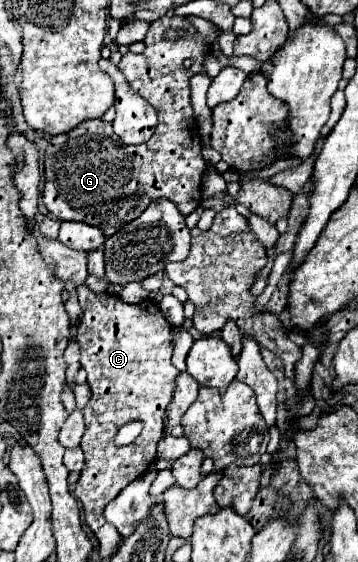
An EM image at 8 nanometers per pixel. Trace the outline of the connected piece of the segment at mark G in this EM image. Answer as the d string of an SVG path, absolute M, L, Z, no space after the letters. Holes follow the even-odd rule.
M163 16L152 22L143 42L147 44L145 52L127 52L117 68L127 76L127 84L161 112L155 134L141 146L127 146L113 132L111 123L85 120L71 132L51 136L45 150L43 204L57 220L85 222L97 226L105 236L113 236L123 224L135 220L155 198L165 196L173 200L183 216L201 204L201 176L207 162L201 156L197 120L193 118L189 102L189 78L197 72L205 72L201 62L209 48L197 30L181 16ZM165 28L185 30L187 38L167 42L163 38ZM185 58L193 60L189 70L183 66Z

